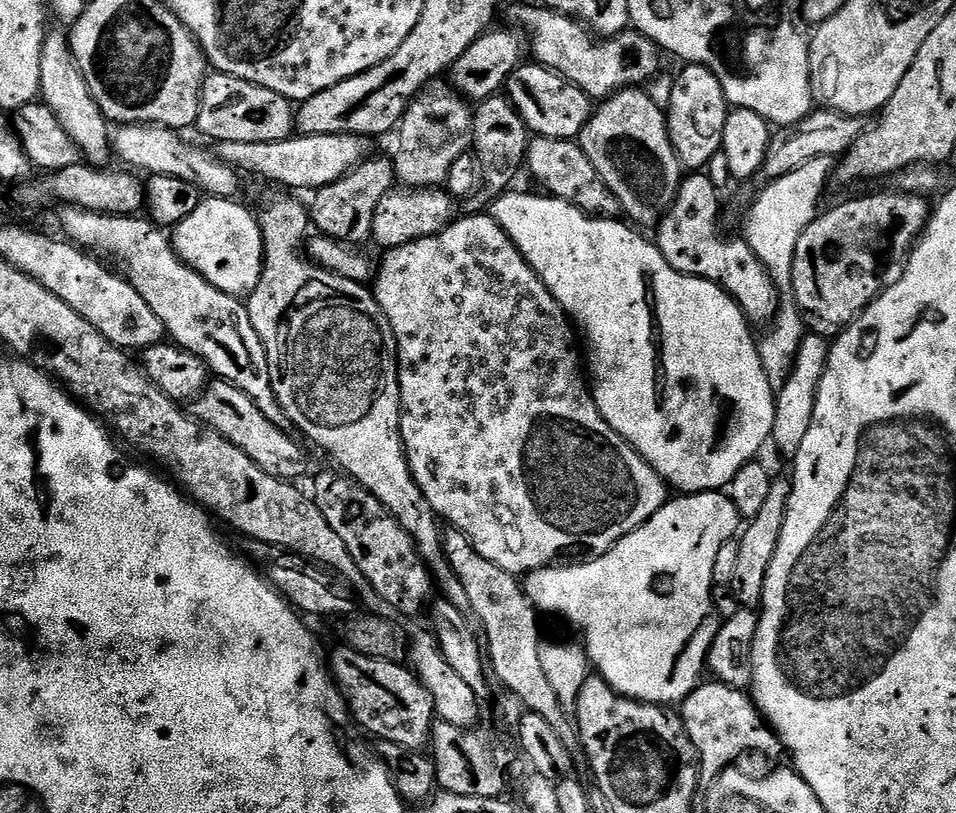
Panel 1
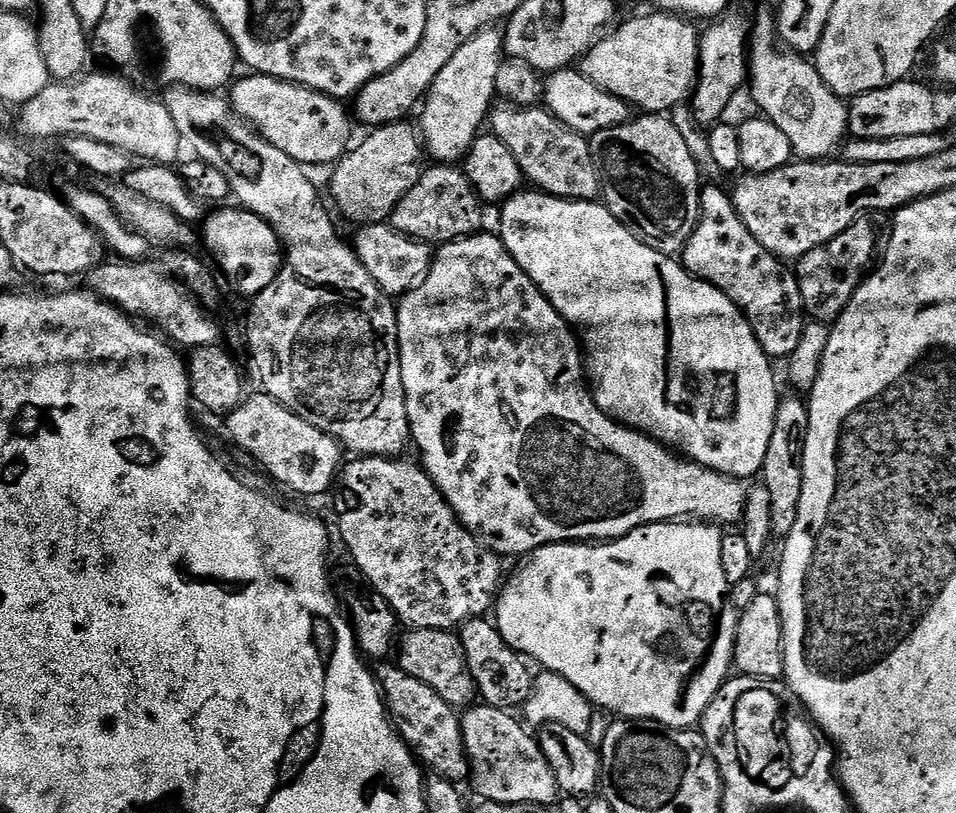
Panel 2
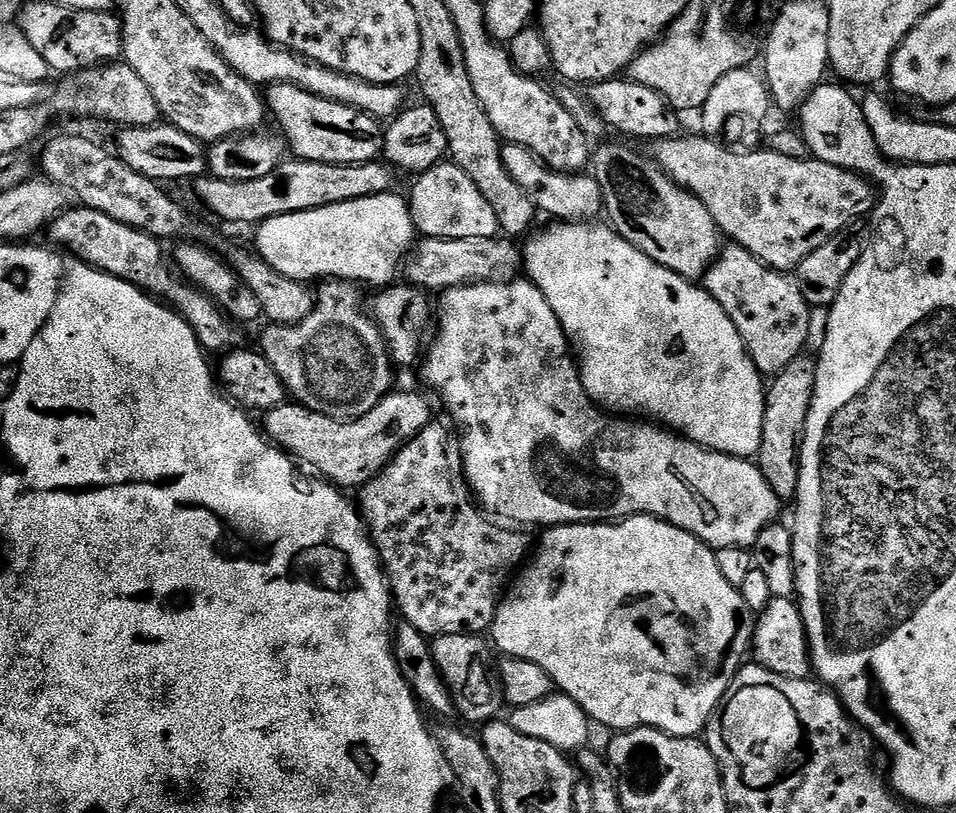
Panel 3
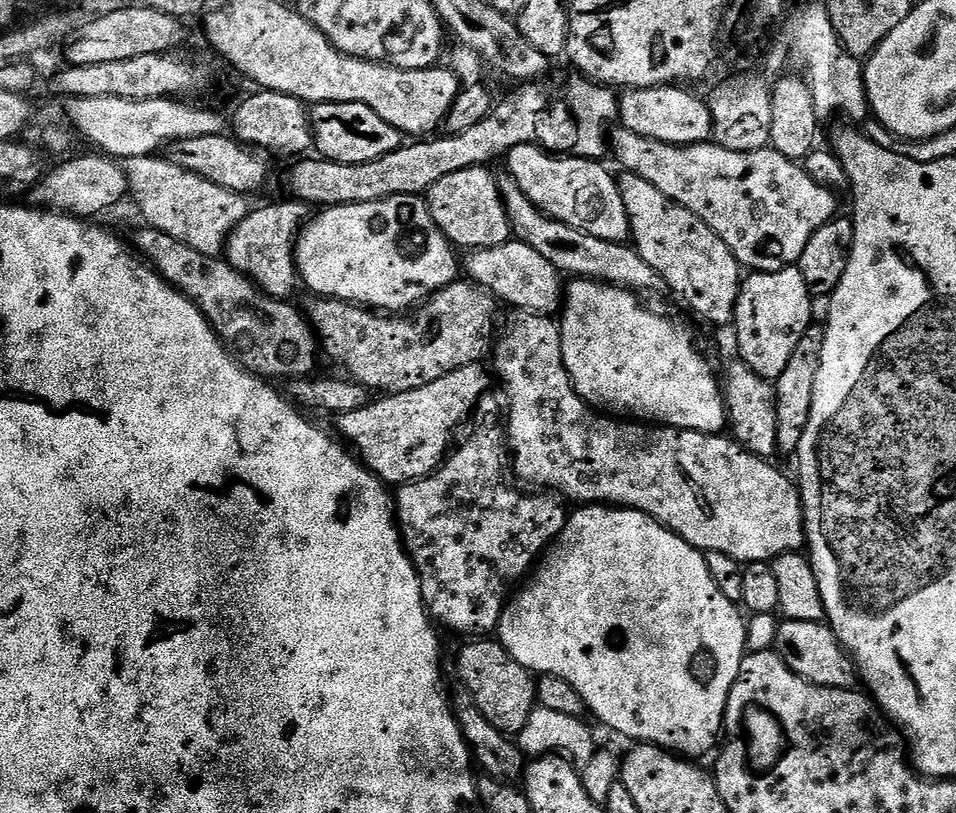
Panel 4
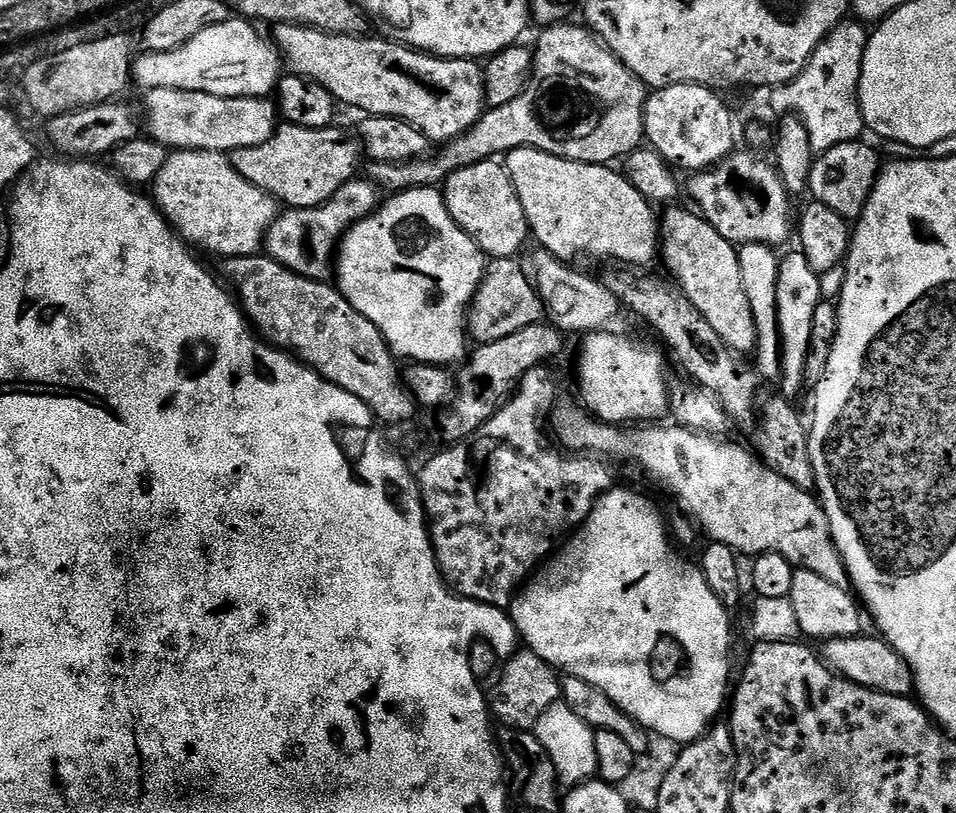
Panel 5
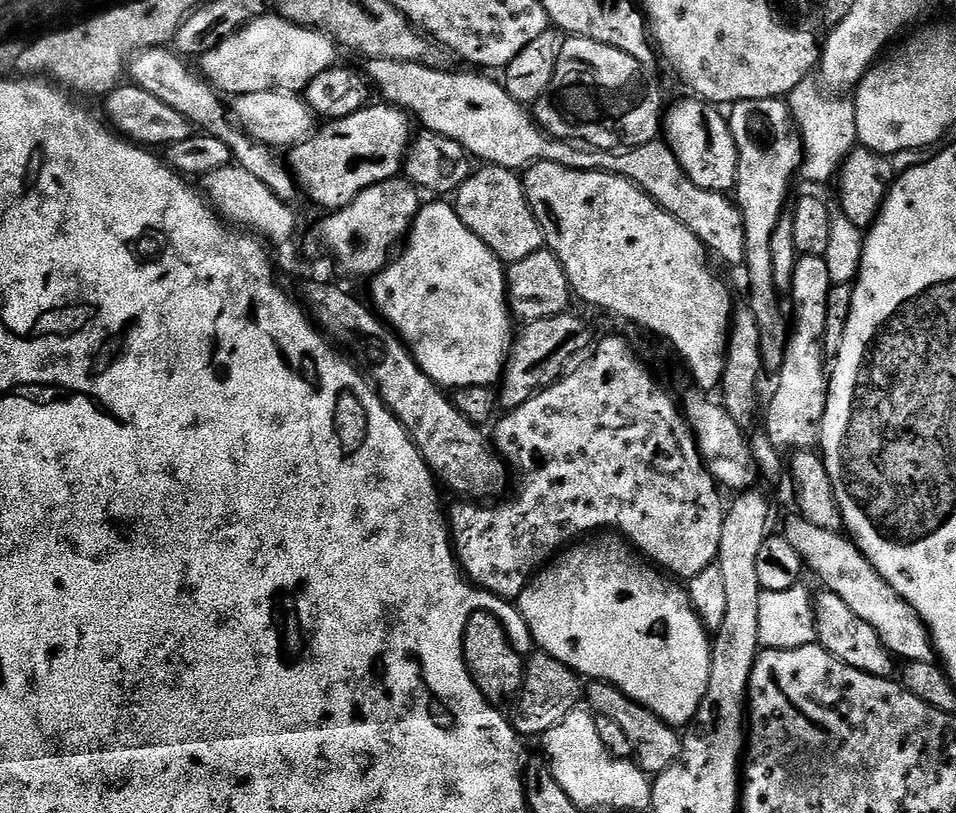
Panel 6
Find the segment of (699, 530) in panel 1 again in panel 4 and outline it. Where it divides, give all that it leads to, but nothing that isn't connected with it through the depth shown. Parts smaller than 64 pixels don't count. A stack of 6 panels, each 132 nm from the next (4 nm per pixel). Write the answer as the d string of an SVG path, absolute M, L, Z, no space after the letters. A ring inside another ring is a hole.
M603 504L580 506L575 510L577 512L573 511L569 515L566 526L531 569L522 587L505 604L504 613L500 615L498 643L529 672L566 678L566 682L570 682L570 686L574 686L574 690L582 694L582 702L589 713L593 717L596 715L606 727L613 728L618 735L629 736L632 742L655 744L657 748L684 758L706 755L715 746L716 739L721 739L728 695L738 678L746 655L746 620L745 617L740 617L741 609L732 604L730 598L726 598L726 594L718 590L718 586L714 586L714 578L710 578L710 570L704 561L705 553L699 548L690 547L682 537L675 536L652 516L636 508Z

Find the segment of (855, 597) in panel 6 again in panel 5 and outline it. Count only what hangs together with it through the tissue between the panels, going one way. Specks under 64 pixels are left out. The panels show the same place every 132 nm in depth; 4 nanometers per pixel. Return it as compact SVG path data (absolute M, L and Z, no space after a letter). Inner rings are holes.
M572 404L557 407L554 420L555 416L555 439L561 449L572 454L595 454L612 462L633 460L676 499L677 509L699 525L709 541L730 546L737 554L745 552L749 558L777 552L796 568L822 574L840 588L849 587L848 572L836 552L819 499L811 491L794 486L794 482L786 482L782 474L765 468L751 451L683 426L605 424Z

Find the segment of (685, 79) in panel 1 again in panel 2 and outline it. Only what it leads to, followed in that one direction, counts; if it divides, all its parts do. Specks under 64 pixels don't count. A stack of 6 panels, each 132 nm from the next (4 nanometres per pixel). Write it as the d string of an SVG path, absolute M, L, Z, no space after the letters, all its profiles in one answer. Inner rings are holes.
M725 11L715 17L708 29L700 32L700 70L696 78L696 86L692 89L690 105L692 104L692 116L700 124L712 126L721 119L720 116L732 104L732 99L736 96L736 91L740 88L740 83L745 83L750 63L750 20L740 12Z

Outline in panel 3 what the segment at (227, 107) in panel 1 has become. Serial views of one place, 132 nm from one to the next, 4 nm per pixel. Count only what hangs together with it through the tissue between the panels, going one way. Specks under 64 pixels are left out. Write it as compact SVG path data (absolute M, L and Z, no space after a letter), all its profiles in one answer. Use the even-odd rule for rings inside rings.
M273 84L267 92L267 111L272 111L275 127L299 159L327 164L369 164L383 153L384 132L376 117L345 104L318 98L293 84Z

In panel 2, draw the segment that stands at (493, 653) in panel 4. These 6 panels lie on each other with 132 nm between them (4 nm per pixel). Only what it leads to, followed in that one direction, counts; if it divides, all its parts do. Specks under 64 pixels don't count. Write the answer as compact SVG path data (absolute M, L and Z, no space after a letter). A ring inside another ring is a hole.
M408 628L405 633L405 636L403 633L398 640L398 656L400 652L398 667L406 674L410 674L410 678L426 682L426 686L430 686L430 690L434 690L438 698L442 698L453 708L460 710L471 705L477 699L478 693L476 683L466 666L459 635L455 631L429 628Z

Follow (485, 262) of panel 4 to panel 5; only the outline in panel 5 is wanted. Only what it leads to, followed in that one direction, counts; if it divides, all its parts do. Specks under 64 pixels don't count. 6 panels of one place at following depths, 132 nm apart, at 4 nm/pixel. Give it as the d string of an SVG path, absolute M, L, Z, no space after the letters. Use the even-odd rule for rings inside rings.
M543 250L537 253L532 260L533 265L531 264L536 293L542 298L544 311L553 328L558 328L565 334L591 334L611 329L615 325L612 323L622 313L622 305L620 299L605 284L597 277L595 280L584 272L575 272L571 263L559 260L557 256L551 256Z

